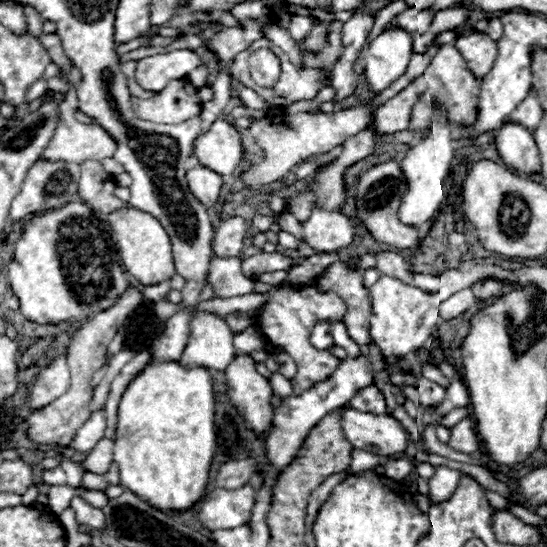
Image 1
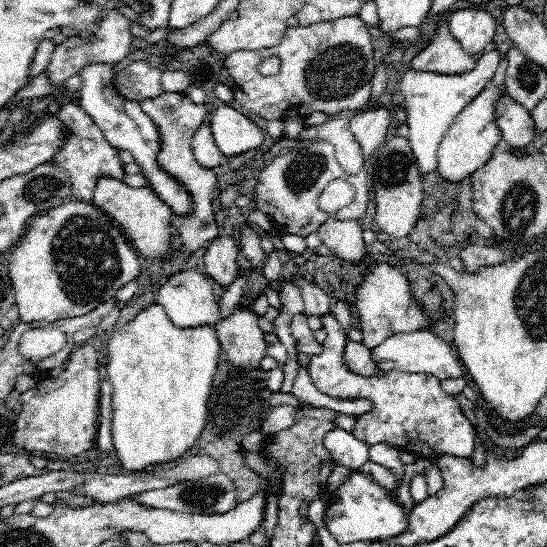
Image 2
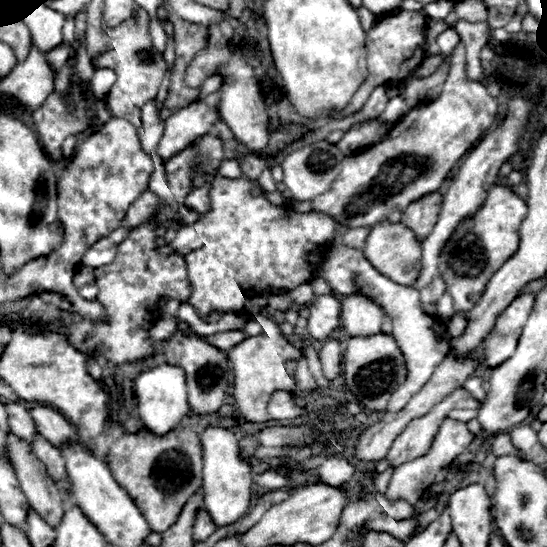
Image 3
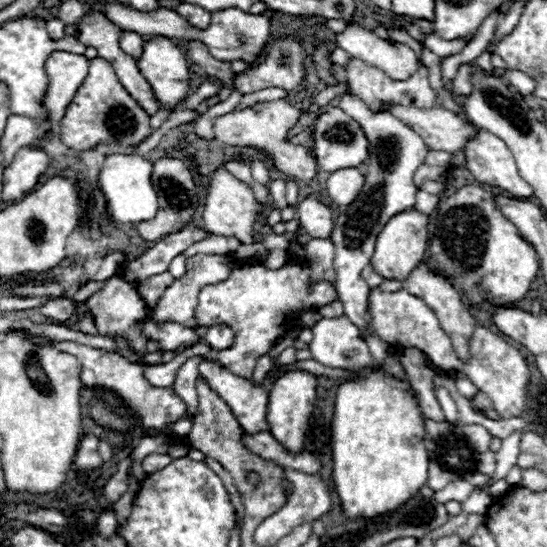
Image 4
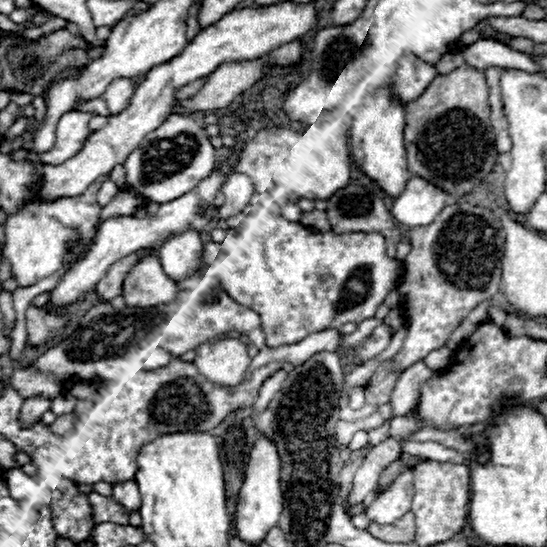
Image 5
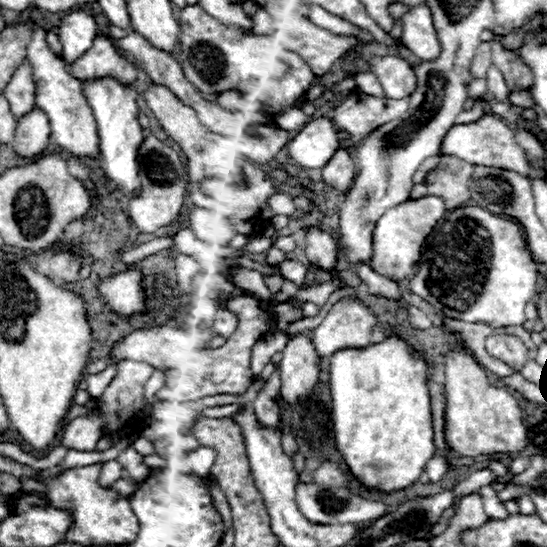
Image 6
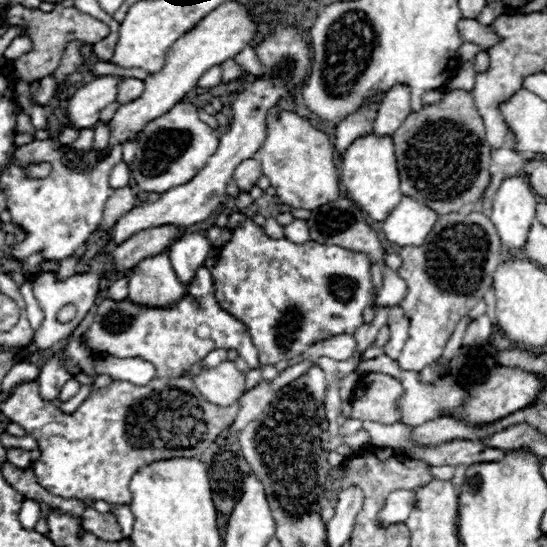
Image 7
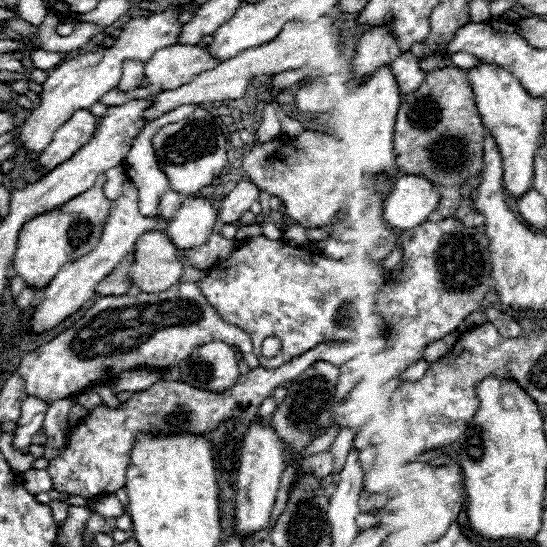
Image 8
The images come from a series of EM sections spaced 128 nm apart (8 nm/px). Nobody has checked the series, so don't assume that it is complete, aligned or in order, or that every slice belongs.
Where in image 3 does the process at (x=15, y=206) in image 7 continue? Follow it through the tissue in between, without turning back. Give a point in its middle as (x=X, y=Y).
(x=479, y=244)

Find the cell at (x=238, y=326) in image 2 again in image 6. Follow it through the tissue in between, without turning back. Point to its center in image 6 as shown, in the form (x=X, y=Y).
(x=299, y=367)

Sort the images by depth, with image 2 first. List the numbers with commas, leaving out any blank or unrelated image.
2, 6, 1, 4, 3, 8, 5, 7

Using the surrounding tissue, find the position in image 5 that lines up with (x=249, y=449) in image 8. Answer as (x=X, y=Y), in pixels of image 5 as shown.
(x=256, y=430)

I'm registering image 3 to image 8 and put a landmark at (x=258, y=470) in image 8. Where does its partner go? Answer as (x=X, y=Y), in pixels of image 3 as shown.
(x=235, y=74)

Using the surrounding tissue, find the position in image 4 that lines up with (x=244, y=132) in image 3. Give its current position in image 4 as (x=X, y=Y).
(x=283, y=407)

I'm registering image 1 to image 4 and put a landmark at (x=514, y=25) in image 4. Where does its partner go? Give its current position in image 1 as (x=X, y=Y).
(x=33, y=34)

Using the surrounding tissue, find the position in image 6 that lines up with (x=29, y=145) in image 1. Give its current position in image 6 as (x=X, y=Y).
(x=516, y=143)

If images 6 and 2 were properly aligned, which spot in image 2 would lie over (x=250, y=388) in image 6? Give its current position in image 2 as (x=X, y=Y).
(x=294, y=381)

